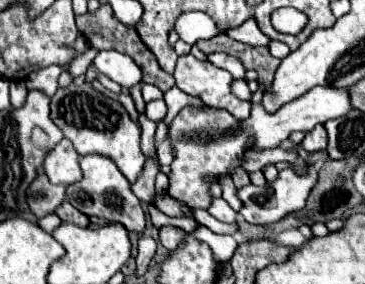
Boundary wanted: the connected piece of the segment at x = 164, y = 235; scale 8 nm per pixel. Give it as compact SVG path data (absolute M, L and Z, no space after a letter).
M161 227L159 229L159 243L169 251L177 249L177 245L185 241L185 237L187 237L187 233L177 227Z

